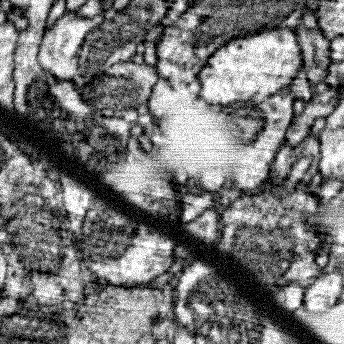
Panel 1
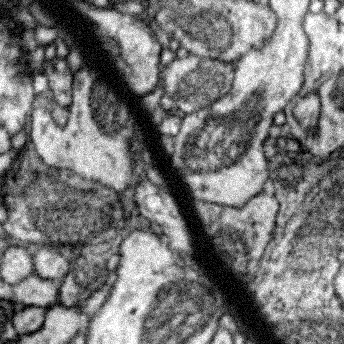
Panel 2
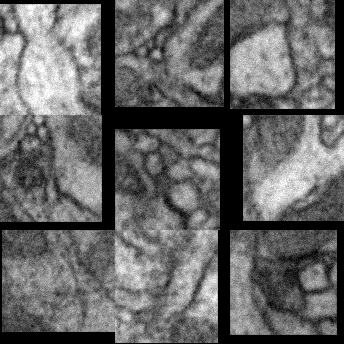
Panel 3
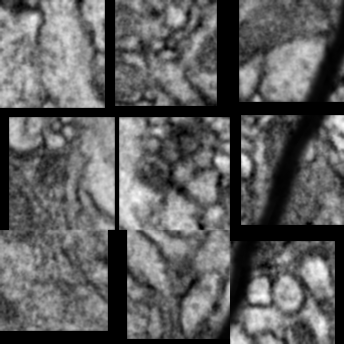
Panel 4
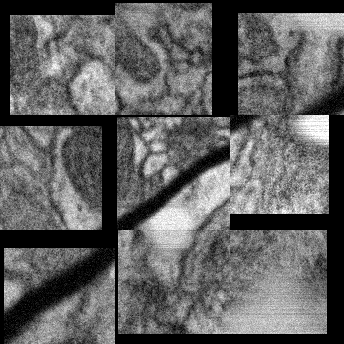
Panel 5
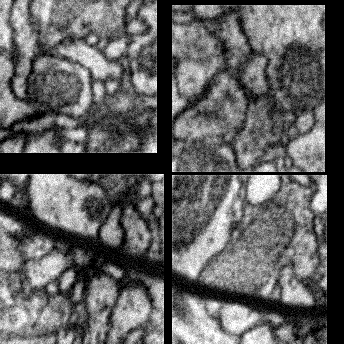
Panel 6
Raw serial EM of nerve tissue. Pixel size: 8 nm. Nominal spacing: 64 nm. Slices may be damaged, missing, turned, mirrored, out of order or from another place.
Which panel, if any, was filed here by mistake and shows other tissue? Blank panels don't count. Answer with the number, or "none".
none

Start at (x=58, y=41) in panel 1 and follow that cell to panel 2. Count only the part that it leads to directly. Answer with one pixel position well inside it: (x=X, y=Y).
(x=226, y=28)

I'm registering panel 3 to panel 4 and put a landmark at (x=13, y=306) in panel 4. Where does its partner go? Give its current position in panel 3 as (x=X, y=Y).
(x=38, y=321)

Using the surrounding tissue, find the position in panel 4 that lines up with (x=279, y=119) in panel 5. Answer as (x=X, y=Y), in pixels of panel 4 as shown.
(x=53, y=170)

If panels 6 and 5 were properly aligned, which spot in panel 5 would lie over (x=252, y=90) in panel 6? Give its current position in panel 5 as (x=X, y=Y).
(x=64, y=75)

